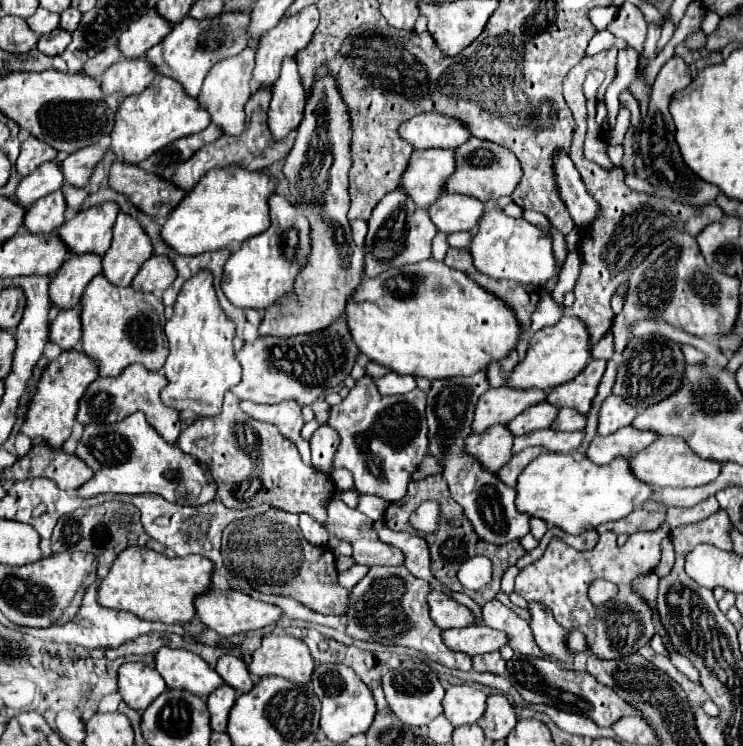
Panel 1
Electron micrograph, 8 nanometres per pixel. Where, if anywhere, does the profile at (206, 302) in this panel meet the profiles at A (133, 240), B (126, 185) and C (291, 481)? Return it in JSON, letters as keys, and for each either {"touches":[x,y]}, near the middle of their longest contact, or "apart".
{"A":"apart","B":"apart","C":{"touches":[221,408]}}

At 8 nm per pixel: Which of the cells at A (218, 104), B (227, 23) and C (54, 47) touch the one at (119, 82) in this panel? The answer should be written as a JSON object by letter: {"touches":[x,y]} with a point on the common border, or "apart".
{"A":"apart","B":{"touches":[151,65]},"C":"apart"}

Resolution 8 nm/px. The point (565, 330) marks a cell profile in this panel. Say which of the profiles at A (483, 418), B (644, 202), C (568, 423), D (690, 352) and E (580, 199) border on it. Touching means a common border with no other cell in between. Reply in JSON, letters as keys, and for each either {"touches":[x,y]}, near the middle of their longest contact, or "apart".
{"A":{"touches":[525,389]},"B":{"touches":[583,327]},"C":"apart","D":"apart","E":"apart"}

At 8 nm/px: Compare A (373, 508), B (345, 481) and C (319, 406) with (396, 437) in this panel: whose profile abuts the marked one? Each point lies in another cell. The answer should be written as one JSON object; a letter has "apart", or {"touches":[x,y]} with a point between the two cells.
{"A":{"touches":[375,497]},"B":{"touches":[348,470]},"C":{"touches":[329,414]}}

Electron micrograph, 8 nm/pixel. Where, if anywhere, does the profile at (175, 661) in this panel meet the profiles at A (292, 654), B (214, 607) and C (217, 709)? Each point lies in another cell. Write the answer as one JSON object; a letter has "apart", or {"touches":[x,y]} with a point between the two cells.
{"A":"apart","B":"apart","C":{"touches":[214,689]}}

